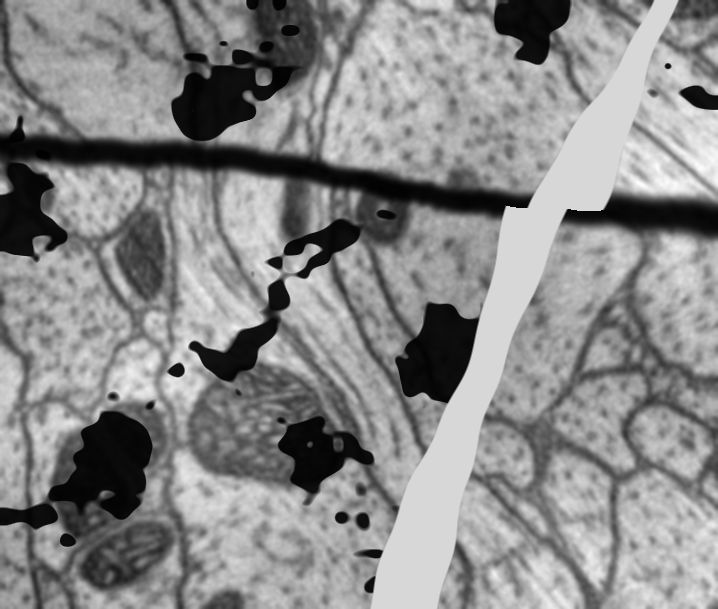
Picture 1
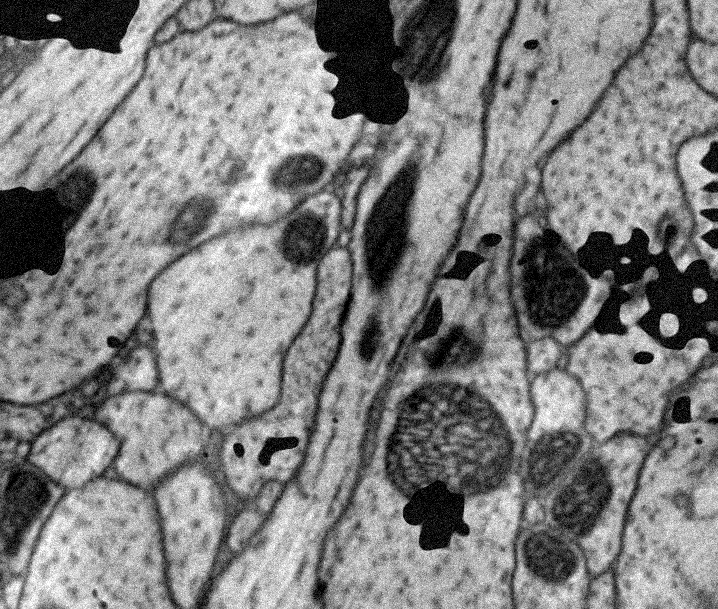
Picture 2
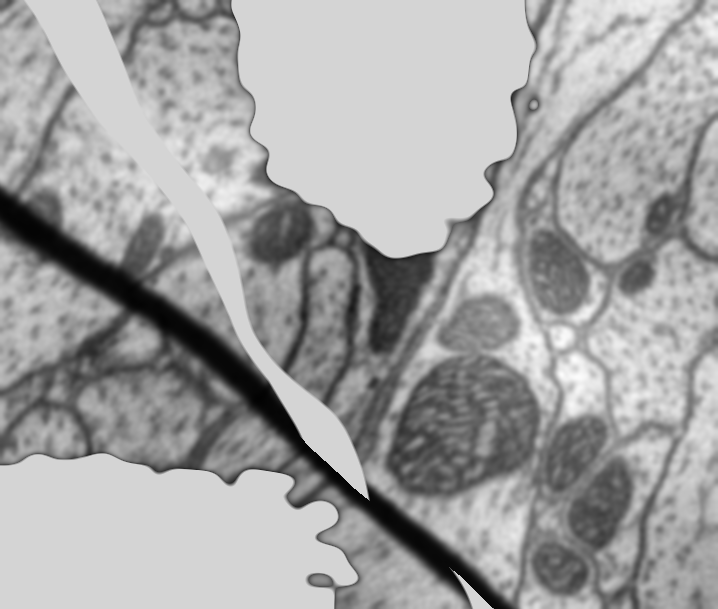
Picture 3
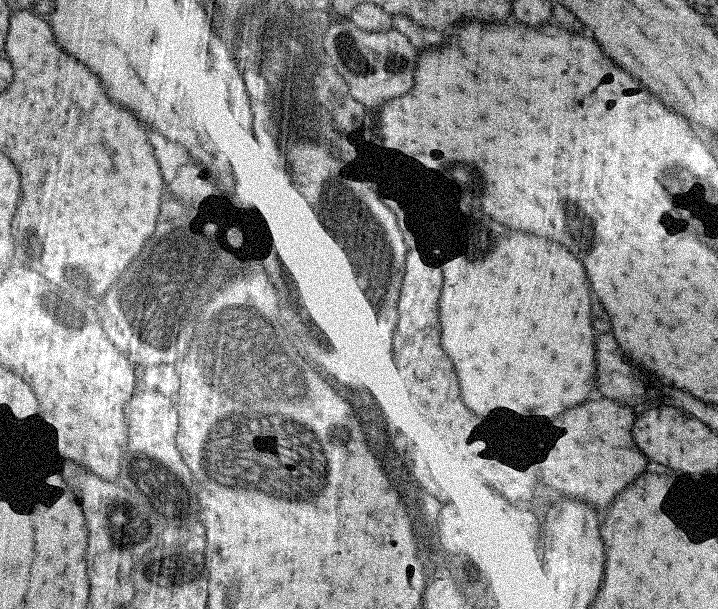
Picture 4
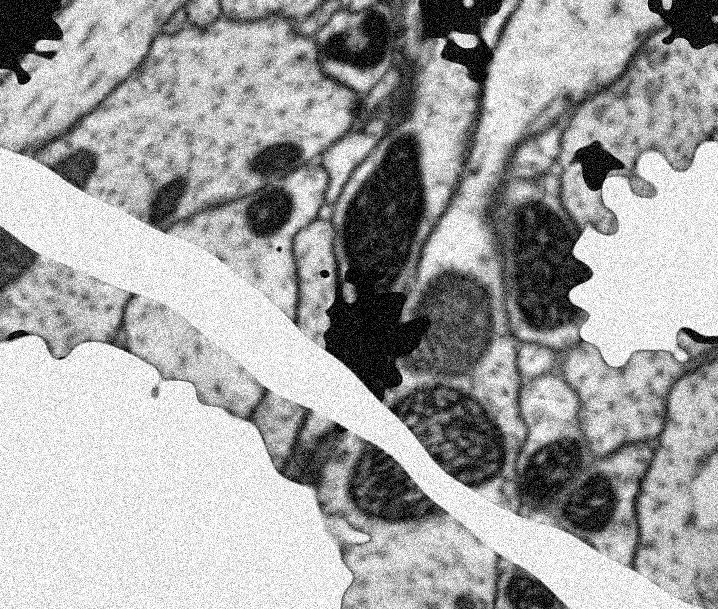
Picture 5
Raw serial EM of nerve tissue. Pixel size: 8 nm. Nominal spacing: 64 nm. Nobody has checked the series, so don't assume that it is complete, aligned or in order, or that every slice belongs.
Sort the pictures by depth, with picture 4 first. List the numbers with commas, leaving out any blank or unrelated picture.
4, 5, 3, 2, 1

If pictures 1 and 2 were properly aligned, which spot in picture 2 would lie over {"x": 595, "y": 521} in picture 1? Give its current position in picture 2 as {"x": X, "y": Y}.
{"x": 183, "y": 527}

